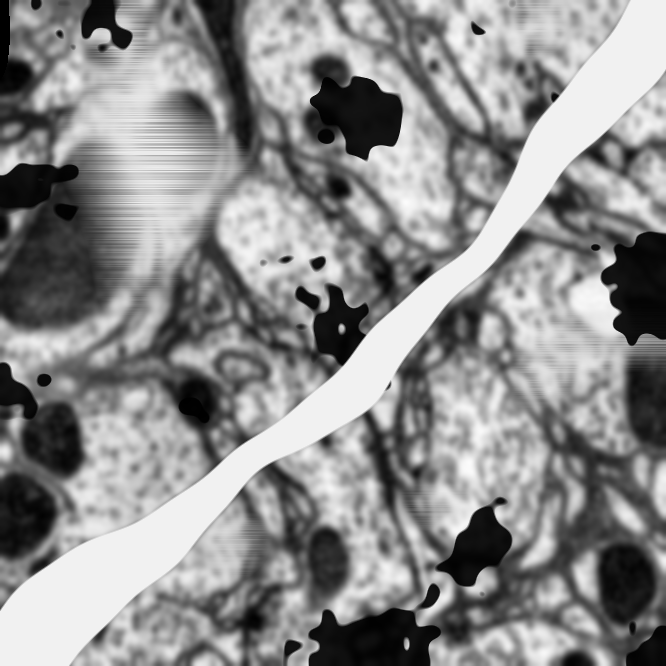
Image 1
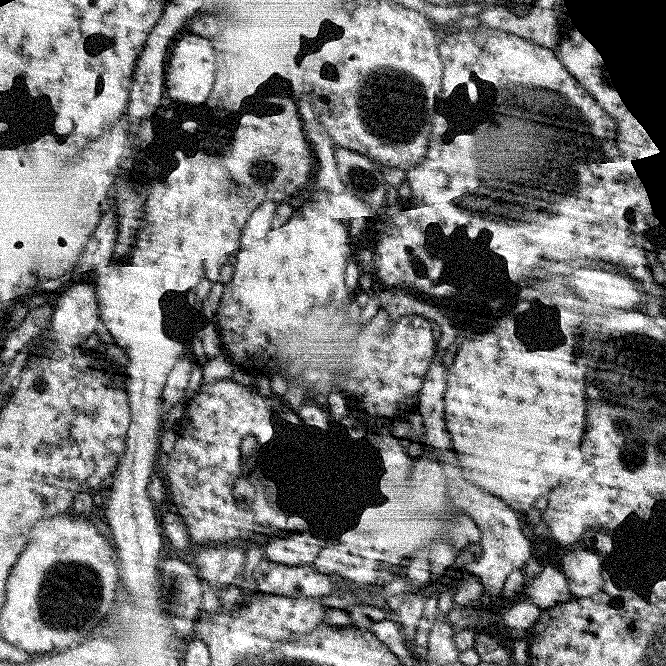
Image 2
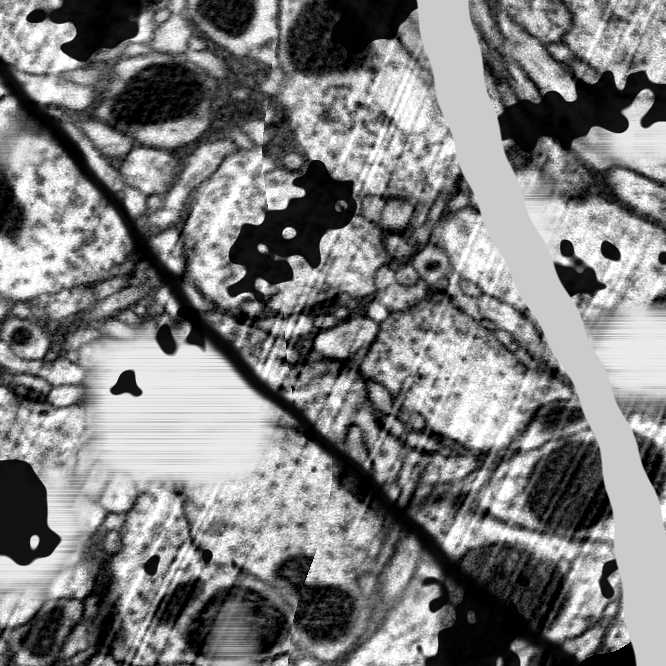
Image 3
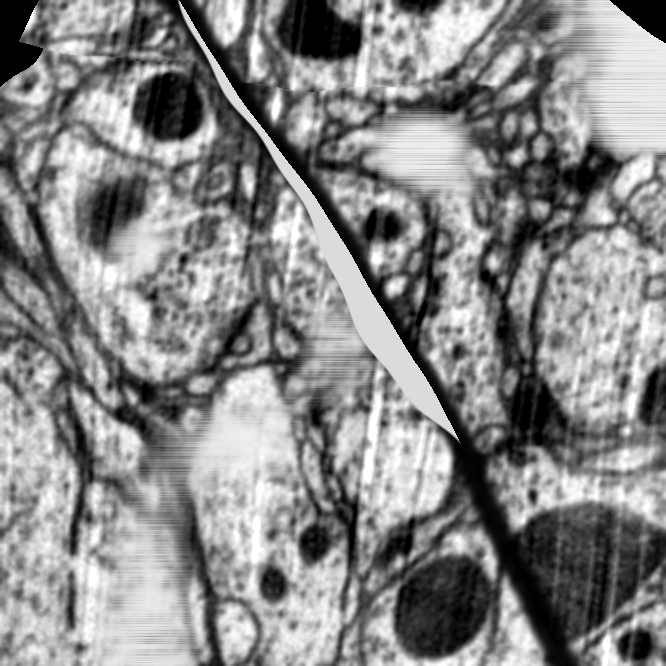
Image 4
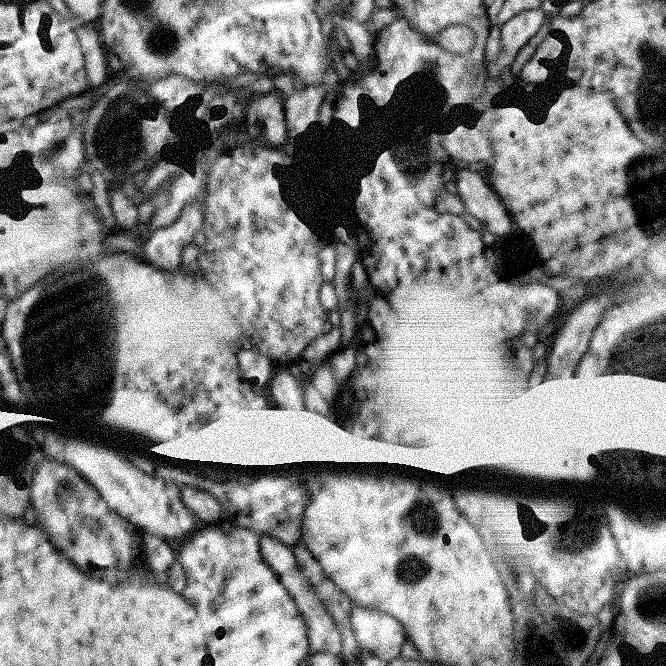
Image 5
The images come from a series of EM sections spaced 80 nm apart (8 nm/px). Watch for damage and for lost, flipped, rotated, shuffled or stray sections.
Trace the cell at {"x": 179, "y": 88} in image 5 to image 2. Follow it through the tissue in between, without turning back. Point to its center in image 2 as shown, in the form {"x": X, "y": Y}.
{"x": 195, "y": 664}

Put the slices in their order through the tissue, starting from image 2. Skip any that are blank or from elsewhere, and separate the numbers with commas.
2, 4, 3, 1, 5

